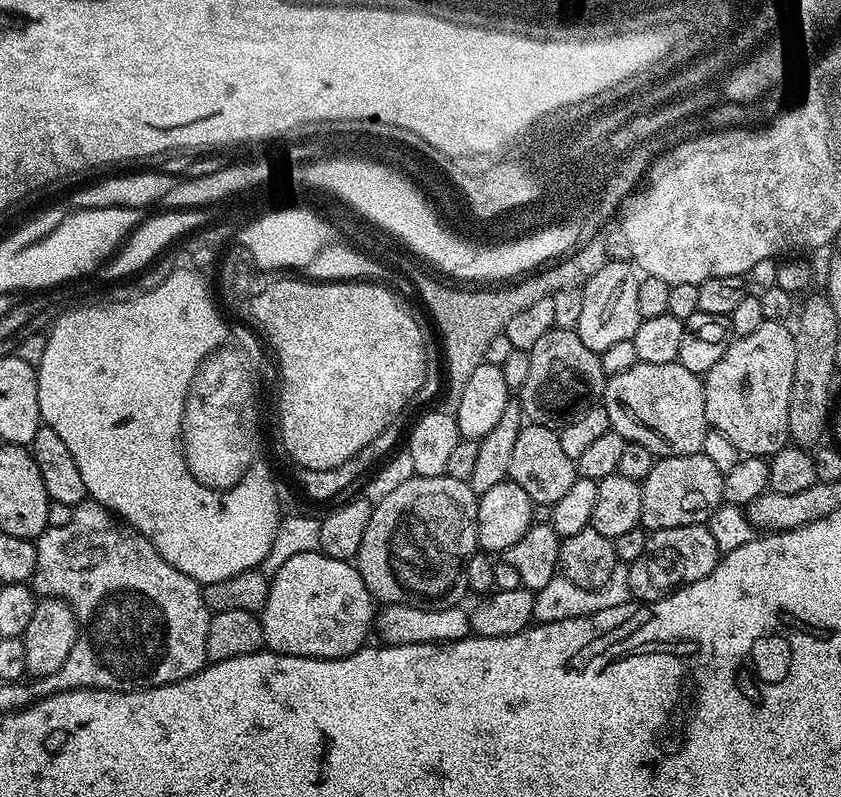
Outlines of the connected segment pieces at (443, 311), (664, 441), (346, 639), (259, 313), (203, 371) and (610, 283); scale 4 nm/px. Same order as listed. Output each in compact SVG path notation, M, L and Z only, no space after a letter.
M570 254L557 259L551 266L533 271L507 286L493 287L496 288L493 292L471 292L468 289L471 287L468 286L451 288L451 283L443 279L435 280L432 276L417 278L416 288L420 291L420 296L424 299L424 304L428 307L428 312L432 315L441 338L444 339L444 364L448 367L448 393L445 394L444 400L448 403L445 405L449 409L455 410L458 406L458 402L462 399L462 390L466 387L470 374L474 374L474 370L478 370L478 366L484 363L486 346L490 346L490 341L504 330L506 322L510 322L510 318L518 314L518 310L526 310L526 306L531 306L533 302L538 302L541 298L552 297L558 291L560 274L566 272L568 280L578 278L580 268L578 266L574 268L574 264L567 262L570 262Z
M635 364L630 370L622 370L622 374L614 374L604 381L602 407L608 415L611 431L622 434L629 444L646 446L653 456L681 456L694 454L704 447L704 439L710 430L706 418L706 394L701 377L686 370L681 364Z
M319 550L294 554L278 574L270 577L262 623L264 643L273 652L340 660L365 647L364 639L374 628L374 601L355 563L330 558Z
M284 278L284 279L282 279L282 282L281 282L281 286L280 286L280 288L273 288L273 289L271 289L271 290L265 290L265 291L264 291L264 292L263 292L263 294L261 294L261 295L260 295L260 297L257 297L257 300L256 300L256 301L253 301L253 304L252 304L252 307L251 307L251 309L250 309L250 315L252 315L252 316L253 316L253 318L254 318L254 319L256 319L256 324L257 324L257 326L258 326L258 327L260 327L260 328L261 328L261 330L262 330L262 331L264 331L264 336L265 336L265 337L264 337L264 336L263 336L263 339L264 339L264 340L265 340L265 341L266 341L266 344L267 344L267 340L266 340L266 339L268 339L268 344L269 344L269 346L270 346L270 347L272 347L272 352L273 352L273 354L274 354L274 355L276 355L276 356L280 356L280 440L281 440L281 442L282 442L282 443L284 443L284 448L285 448L285 450L286 450L286 451L288 451L288 456L289 456L289 458L290 458L290 459L292 459L292 460L293 460L293 462L294 462L294 463L296 463L296 466L299 466L299 467L300 467L300 468L309 468L309 469L310 469L310 470L330 470L330 466L342 466L342 462L346 462L346 458L354 458L354 454L358 454L358 450L362 450L362 449L363 449L363 448L365 448L365 447L366 447L366 446L370 446L370 442L374 442L374 438L378 438L378 434L382 434L382 430L386 430L386 426L390 426L390 422L394 422L394 421L395 421L395 420L400 420L400 419L401 419L401 416L402 416L402 414L400 414L400 411L402 411L402 410L403 410L403 408L404 408L404 407L406 407L406 406L407 406L407 404L408 404L408 403L410 403L410 402L411 402L411 400L412 400L412 399L414 399L414 398L415 398L415 396L416 396L416 395L418 395L418 394L419 394L419 392L420 392L420 387L422 387L422 386L423 386L423 384L424 384L424 371L426 371L426 370L427 370L427 368L428 368L428 356L427 356L427 354L426 354L426 353L424 353L424 332L423 332L423 330L422 330L422 329L420 329L420 324L419 324L419 322L418 322L418 321L416 321L416 320L415 320L415 318L414 318L414 317L412 317L412 316L411 316L411 314L410 314L410 313L408 313L408 312L407 312L407 310L406 310L406 309L404 309L404 308L403 308L403 306L402 306L402 305L400 305L400 304L399 304L399 302L398 302L398 301L396 301L396 296L395 296L395 294L394 294L394 293L392 293L392 292L391 292L391 290L390 290L390 289L388 289L388 288L383 288L383 286L382 286L382 285L380 285L380 284L376 284L376 283L380 283L380 282L339 282L339 283L340 283L340 284L324 284L324 283L328 283L328 282L316 282L316 283L320 283L320 284L311 284L311 282L310 282L310 281L308 281L308 278L300 278L300 279L304 279L304 280L289 280L289 278Z
M246 332L242 336L242 348L226 342L208 354L199 364L184 400L181 428L184 457L191 476L208 489L228 491L257 459L260 430L254 382L262 368L261 341L257 340Z
M609 259L608 263L584 283L582 294L582 314L578 317L575 332L590 350L598 354L605 352L609 346L617 342L631 340L632 335L638 330L641 318L638 314L638 286L641 277L637 269L627 260Z

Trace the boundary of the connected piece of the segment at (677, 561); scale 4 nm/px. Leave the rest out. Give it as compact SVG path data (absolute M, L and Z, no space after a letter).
M705 525L674 526L653 532L646 542L646 550L642 550L642 555L633 564L628 565L632 596L640 602L666 598L690 582L706 578L706 574L714 570L721 555L718 542L714 542L710 530Z

